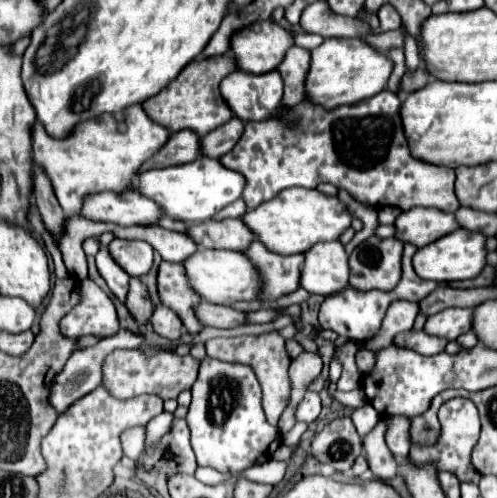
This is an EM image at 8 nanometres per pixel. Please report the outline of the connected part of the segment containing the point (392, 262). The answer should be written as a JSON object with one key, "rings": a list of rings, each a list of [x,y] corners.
{"rings":[[[372,236],[360,246],[356,246],[350,254],[350,284],[358,290],[394,290],[402,278],[402,248],[404,244],[400,240],[384,240],[378,236]]]}

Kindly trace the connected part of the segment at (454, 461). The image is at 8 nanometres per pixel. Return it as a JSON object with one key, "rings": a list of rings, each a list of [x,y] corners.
{"rings":[[[453,398],[442,404],[438,411],[438,418],[442,424],[442,434],[438,442],[430,448],[410,448],[410,462],[416,466],[432,464],[438,472],[454,472],[460,482],[478,482],[480,474],[474,470],[470,462],[470,452],[480,436],[481,423],[475,404],[467,398]]]}

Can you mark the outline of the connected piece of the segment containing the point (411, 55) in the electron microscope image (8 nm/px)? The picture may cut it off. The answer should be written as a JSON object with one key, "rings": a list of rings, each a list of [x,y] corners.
{"rings":[[[403,25],[401,26],[401,30],[405,36],[405,44],[404,44],[405,63],[408,71],[414,71],[421,64],[418,45],[416,40],[412,36],[406,34]]]}

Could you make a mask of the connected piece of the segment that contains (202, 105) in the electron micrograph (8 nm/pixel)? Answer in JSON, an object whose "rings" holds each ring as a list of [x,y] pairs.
{"rings":[[[212,56],[212,58],[200,58],[200,60],[192,60],[166,88],[162,88],[162,92],[158,92],[158,96],[152,96],[150,100],[146,100],[144,108],[146,114],[170,128],[170,132],[178,132],[178,130],[194,130],[200,136],[206,136],[208,132],[212,132],[214,128],[226,124],[230,118],[234,118],[230,106],[226,104],[226,100],[220,94],[220,82],[230,74],[236,72],[236,60],[232,56]]]}

